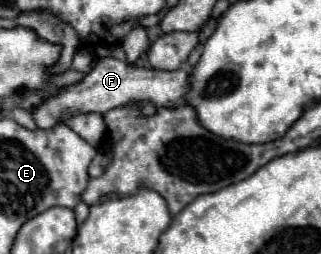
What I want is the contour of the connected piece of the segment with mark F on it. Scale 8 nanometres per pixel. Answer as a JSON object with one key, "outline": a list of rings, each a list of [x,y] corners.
{"outline":[[[106,57],[100,59],[94,69],[78,83],[60,87],[56,95],[48,97],[40,107],[32,111],[32,119],[38,129],[52,129],[74,115],[82,113],[106,113],[114,107],[150,101],[154,105],[184,105],[184,93],[188,91],[188,71],[156,71],[156,69],[138,69],[134,65],[126,65],[124,61]]]}

